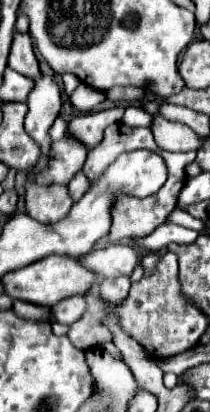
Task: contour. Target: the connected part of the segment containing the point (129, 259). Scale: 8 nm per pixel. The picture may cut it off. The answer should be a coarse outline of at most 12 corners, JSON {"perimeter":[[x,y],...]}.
{"perimeter":[[130,244],[80,258],[104,278],[130,276],[142,252]]}

